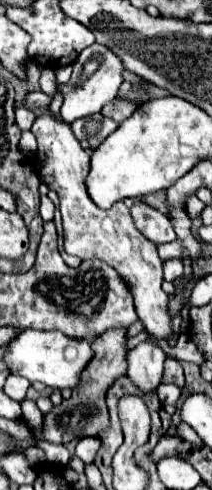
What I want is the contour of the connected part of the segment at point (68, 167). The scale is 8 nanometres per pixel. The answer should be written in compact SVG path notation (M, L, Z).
M41 115L35 119L31 133L35 133L39 149L37 159L41 161L39 179L59 195L61 201L61 217L63 217L63 233L65 233L65 251L69 255L77 255L81 259L101 259L111 265L121 279L127 283L139 319L145 325L147 333L155 337L171 337L171 317L167 313L169 297L161 289L163 283L163 261L157 255L157 247L141 235L129 215L129 207L123 201L117 201L111 209L99 209L85 187L85 179L89 173L89 153L81 149L75 139L71 127L67 123L57 121L53 115Z

